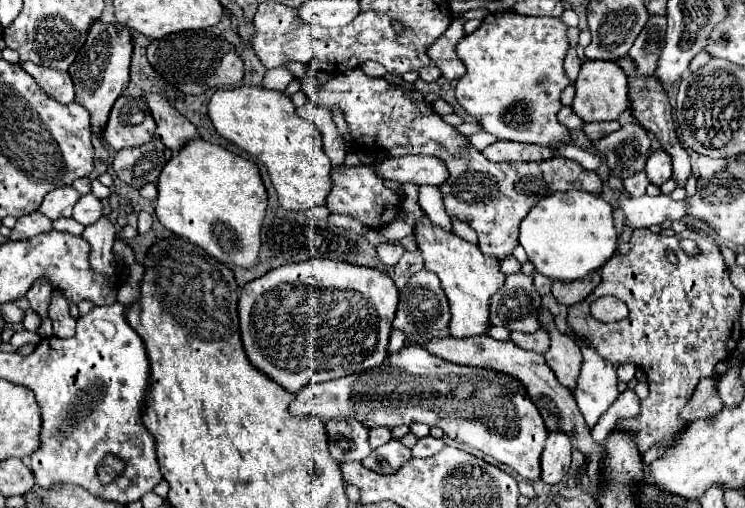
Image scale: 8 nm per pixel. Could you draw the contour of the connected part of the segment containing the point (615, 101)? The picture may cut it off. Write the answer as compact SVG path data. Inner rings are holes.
M587 60L581 64L581 72L575 80L575 100L571 108L583 122L617 120L627 110L627 104L629 104L627 76L623 68L619 68L619 64L607 60Z

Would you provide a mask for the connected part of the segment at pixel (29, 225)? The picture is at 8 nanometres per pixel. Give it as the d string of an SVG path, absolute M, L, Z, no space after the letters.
M33 212L33 214L27 214L21 220L17 220L9 238L11 240L27 240L27 238L43 234L47 230L51 230L51 220L47 216L43 216L41 212Z

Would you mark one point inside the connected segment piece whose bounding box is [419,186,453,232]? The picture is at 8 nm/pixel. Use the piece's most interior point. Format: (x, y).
(430, 200)

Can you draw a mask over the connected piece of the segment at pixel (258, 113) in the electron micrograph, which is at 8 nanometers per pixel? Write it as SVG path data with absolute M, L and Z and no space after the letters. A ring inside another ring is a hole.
M247 84L233 90L219 88L209 100L209 118L219 136L265 164L283 208L305 212L325 204L331 190L331 160L323 152L317 126L295 114L295 106L285 92Z

